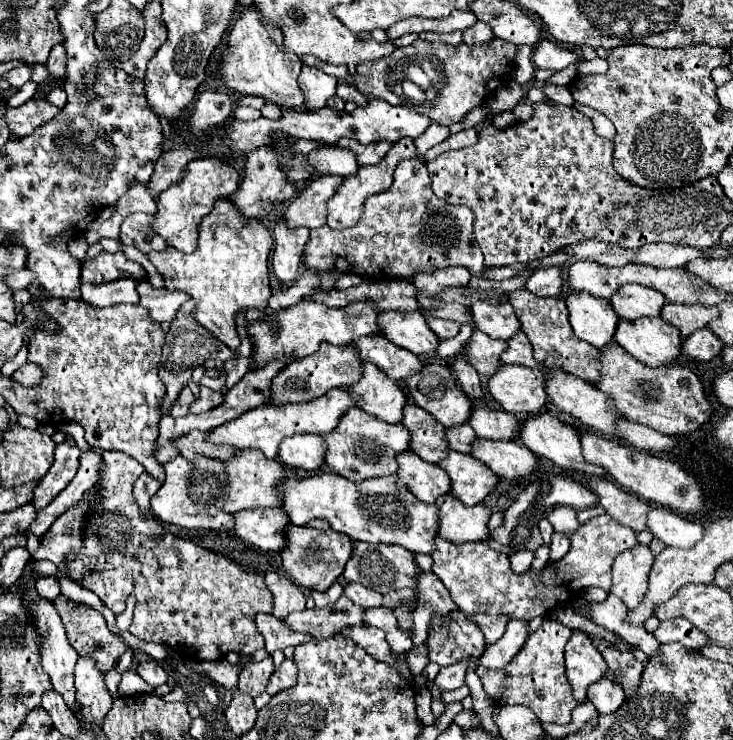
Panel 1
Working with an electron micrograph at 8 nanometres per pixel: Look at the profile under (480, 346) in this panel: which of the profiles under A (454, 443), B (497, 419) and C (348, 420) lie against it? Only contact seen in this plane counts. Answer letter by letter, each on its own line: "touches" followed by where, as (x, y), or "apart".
A: apart
B: apart
C: apart

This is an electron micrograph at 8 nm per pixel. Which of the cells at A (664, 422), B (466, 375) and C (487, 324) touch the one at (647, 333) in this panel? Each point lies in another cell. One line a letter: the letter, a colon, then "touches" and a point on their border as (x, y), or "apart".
A: touches (638, 359)
B: apart
C: apart

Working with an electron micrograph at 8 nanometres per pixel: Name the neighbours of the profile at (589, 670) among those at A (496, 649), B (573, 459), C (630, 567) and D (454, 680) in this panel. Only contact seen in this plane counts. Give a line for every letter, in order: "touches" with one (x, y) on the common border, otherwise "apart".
A: apart
B: apart
C: apart
D: apart

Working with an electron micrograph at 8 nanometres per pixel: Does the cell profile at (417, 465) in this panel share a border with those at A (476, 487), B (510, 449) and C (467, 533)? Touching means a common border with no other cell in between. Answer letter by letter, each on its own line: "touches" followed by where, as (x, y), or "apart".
A: touches (447, 475)
B: apart
C: touches (439, 496)

